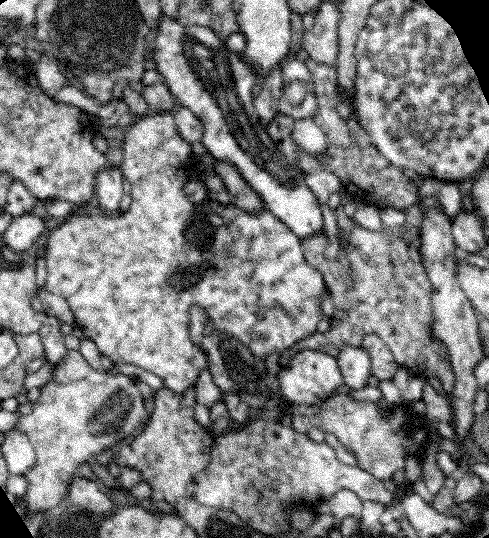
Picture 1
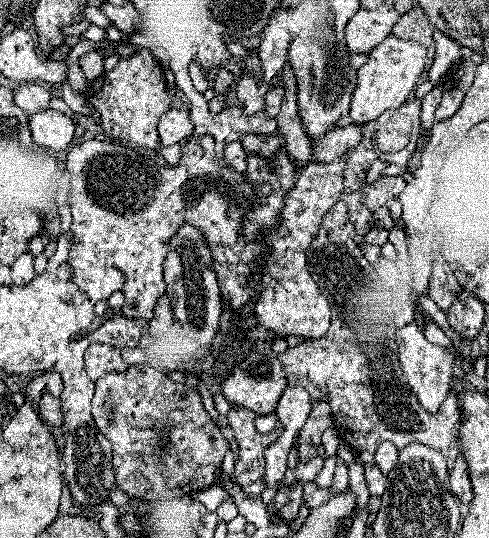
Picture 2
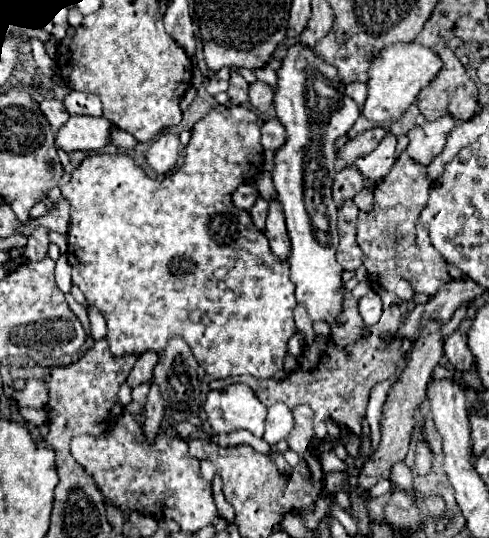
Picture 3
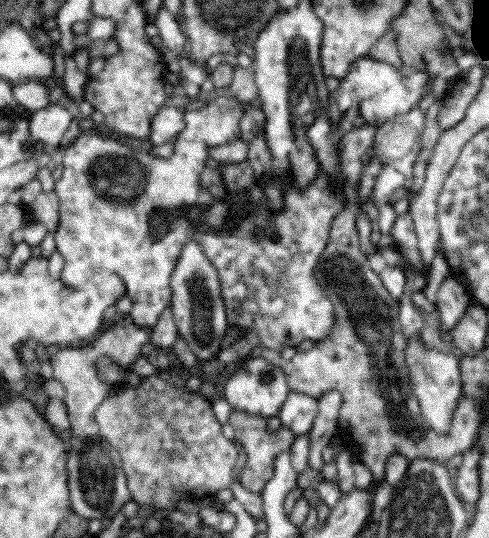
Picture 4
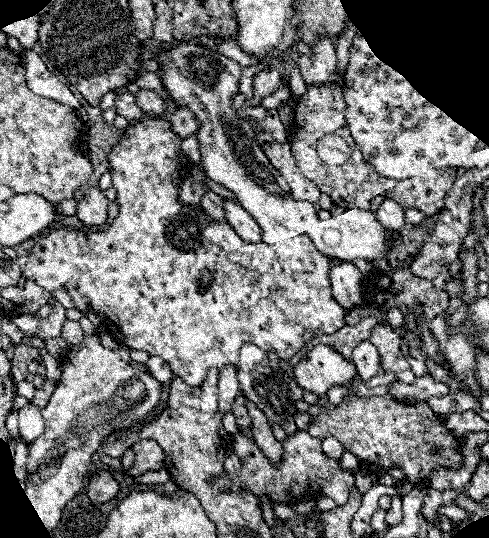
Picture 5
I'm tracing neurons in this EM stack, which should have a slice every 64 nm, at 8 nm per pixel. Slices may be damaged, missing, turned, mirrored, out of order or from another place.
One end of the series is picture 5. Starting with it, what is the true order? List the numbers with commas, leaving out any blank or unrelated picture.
5, 3, 1, 4, 2

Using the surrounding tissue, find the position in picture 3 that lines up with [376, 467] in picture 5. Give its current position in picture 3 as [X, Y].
[230, 518]

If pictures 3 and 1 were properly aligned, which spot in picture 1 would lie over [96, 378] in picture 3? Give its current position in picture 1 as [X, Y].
[176, 424]

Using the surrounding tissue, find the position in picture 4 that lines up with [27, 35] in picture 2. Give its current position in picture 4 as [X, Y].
[22, 28]

